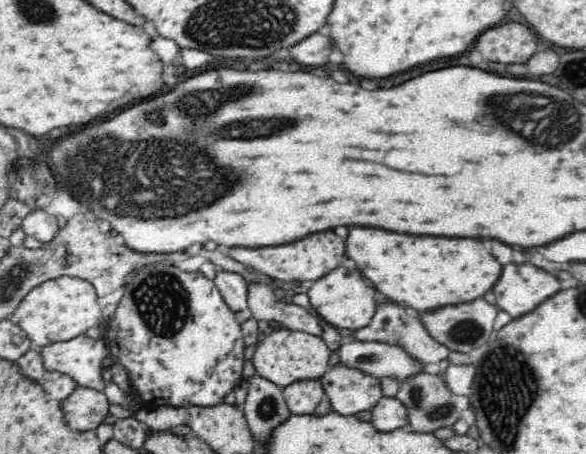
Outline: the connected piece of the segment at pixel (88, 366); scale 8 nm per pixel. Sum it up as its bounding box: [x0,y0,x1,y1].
[39,334,125,403]

